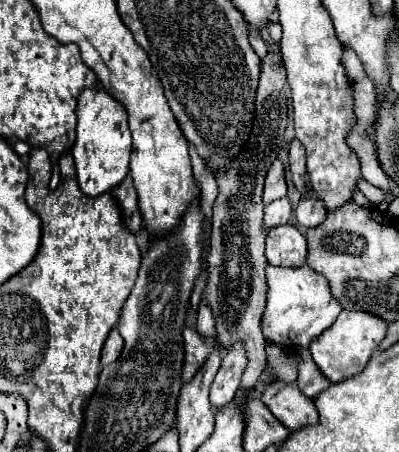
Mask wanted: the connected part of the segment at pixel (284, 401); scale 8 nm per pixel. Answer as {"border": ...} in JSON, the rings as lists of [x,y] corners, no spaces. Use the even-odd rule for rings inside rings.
{"border":[[[274,382],[266,386],[266,390],[262,392],[262,402],[290,430],[318,424],[318,412],[314,402],[306,398],[294,382]]]}

